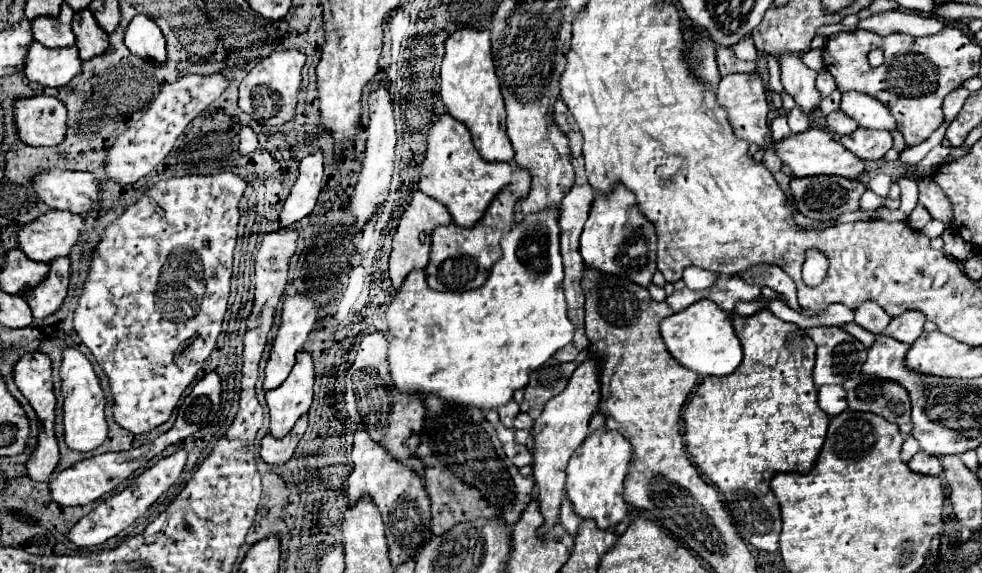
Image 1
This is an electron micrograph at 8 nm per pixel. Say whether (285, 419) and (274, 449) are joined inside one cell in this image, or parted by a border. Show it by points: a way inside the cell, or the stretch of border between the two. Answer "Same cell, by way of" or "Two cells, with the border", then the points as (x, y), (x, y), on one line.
Two cells, with the border (268, 435), (273, 436), (274, 439), (282, 440), (285, 436), (289, 435), (289, 432), (292, 432), (295, 424), (304, 415), (308, 415)

